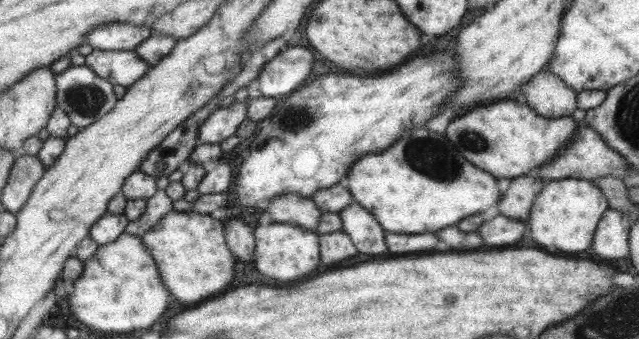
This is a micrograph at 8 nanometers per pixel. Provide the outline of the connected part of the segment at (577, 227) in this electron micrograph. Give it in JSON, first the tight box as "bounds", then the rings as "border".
{"bounds":[526,178,607,253],"border":[[[573,178],[547,181],[529,208],[526,228],[531,241],[541,247],[553,247],[557,251],[563,249],[563,253],[579,253],[591,245],[597,222],[607,208],[603,192],[591,181]]]}

